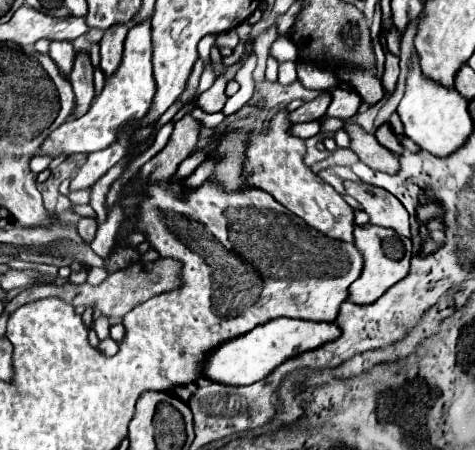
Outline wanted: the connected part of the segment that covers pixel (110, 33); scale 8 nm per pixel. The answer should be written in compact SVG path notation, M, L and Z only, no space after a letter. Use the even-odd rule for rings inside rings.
M115 23L115 27L109 27L103 33L103 39L99 41L99 49L101 49L101 69L105 75L111 75L111 71L117 69L127 31L129 27L125 23Z

